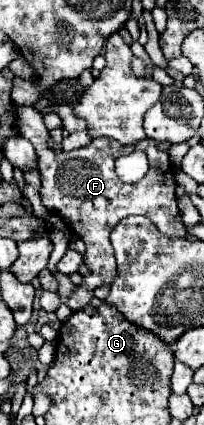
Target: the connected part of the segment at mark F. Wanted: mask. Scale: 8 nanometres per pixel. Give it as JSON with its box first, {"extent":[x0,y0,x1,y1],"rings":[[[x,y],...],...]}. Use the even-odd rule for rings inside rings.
{"extent":[19,106,187,312],"rings":[[[23,106],[19,108],[19,126],[23,138],[27,138],[39,156],[39,172],[41,172],[41,198],[45,208],[59,212],[67,224],[83,238],[87,252],[85,252],[85,264],[91,268],[91,274],[83,280],[81,286],[77,286],[77,292],[65,300],[65,304],[75,312],[81,306],[87,306],[87,302],[93,296],[93,288],[109,286],[115,276],[115,256],[111,248],[109,234],[119,224],[119,220],[141,214],[147,216],[163,234],[173,238],[185,238],[187,228],[181,222],[179,210],[177,210],[177,198],[175,198],[175,176],[173,166],[169,162],[167,152],[157,150],[155,140],[143,140],[137,146],[123,146],[113,138],[95,138],[87,148],[79,148],[69,154],[53,154],[53,150],[47,146],[47,128],[43,126],[43,116],[31,108]],[[131,150],[143,150],[149,158],[149,172],[145,178],[137,184],[123,184],[115,174],[115,160],[123,154],[129,154]]]}

